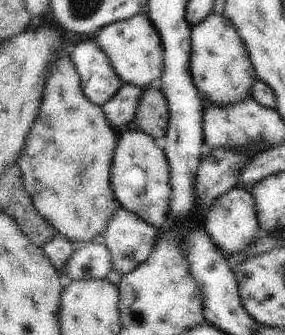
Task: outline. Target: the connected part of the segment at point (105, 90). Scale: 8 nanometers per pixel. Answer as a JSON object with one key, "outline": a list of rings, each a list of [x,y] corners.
{"outline":[[[87,40],[79,42],[72,52],[84,81],[85,94],[97,105],[105,106],[125,85],[112,58],[100,47],[98,41]]]}

